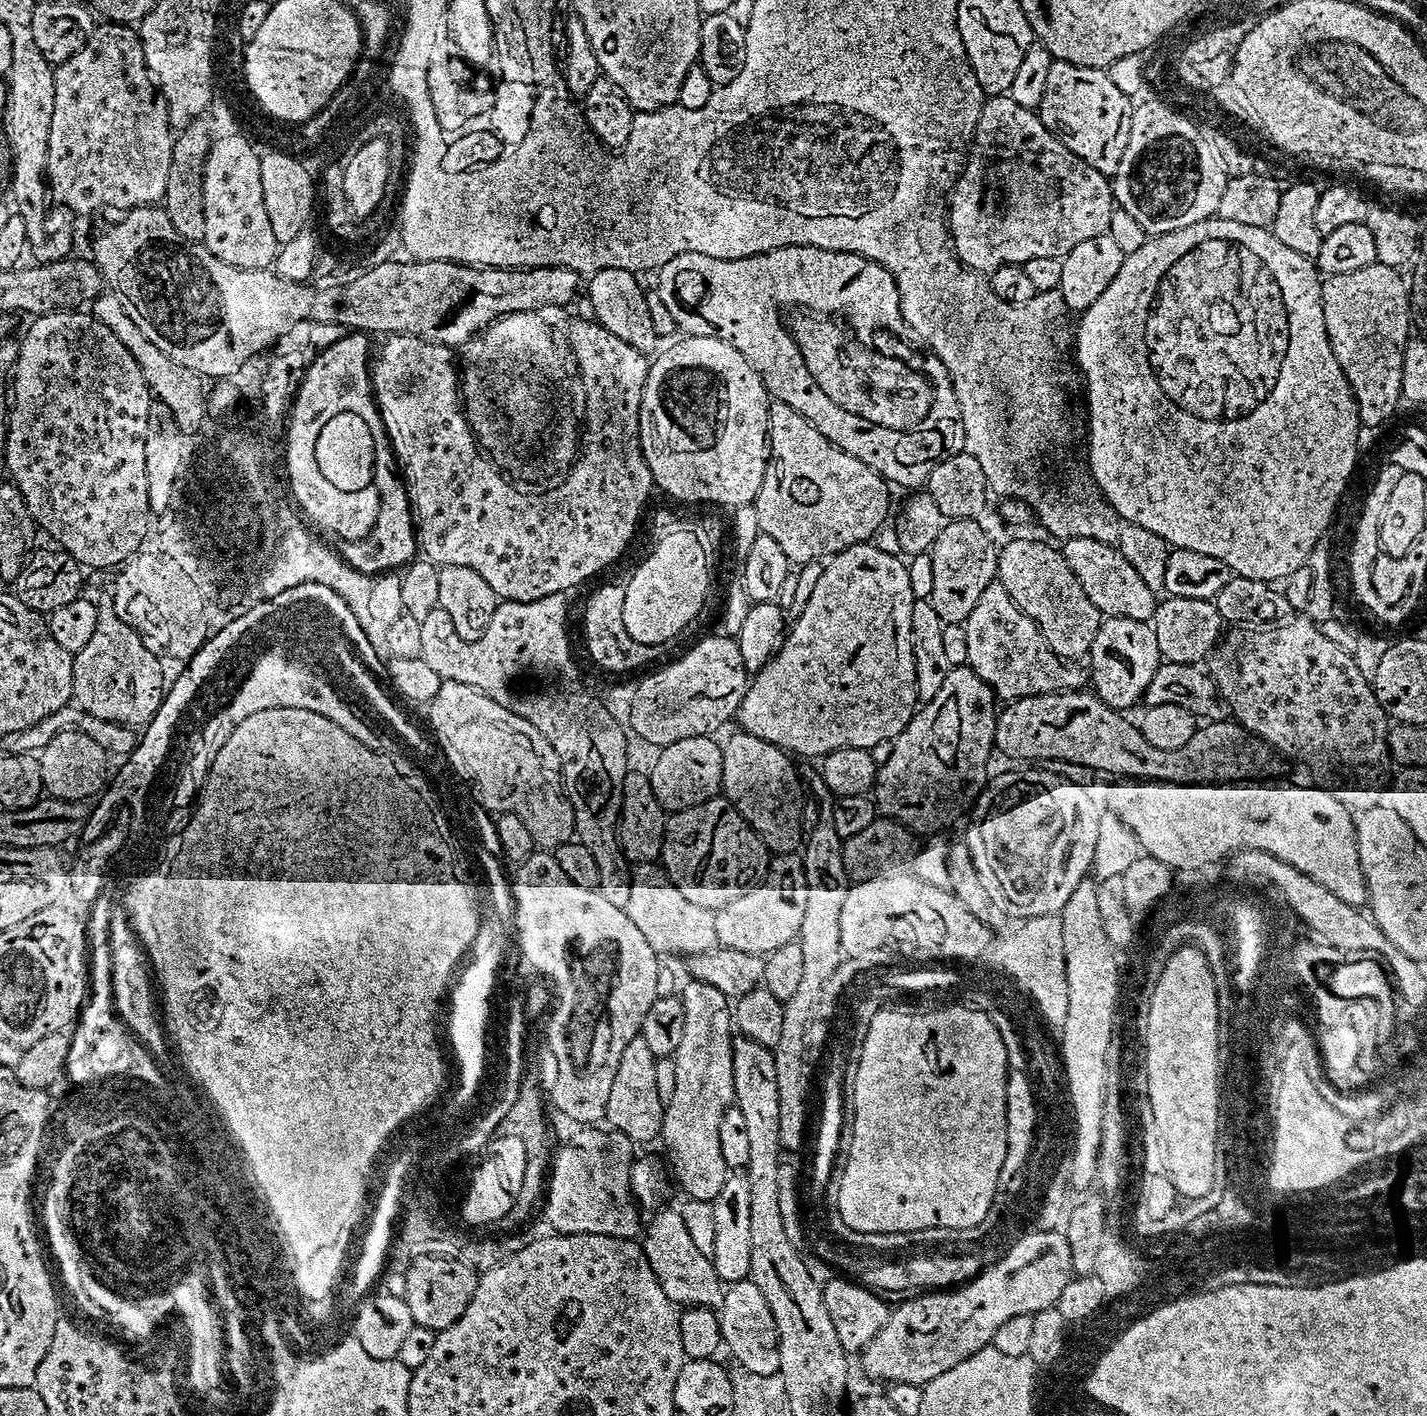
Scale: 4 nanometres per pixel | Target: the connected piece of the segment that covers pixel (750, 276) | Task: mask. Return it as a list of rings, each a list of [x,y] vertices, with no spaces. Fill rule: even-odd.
[[[782,246],[781,248],[775,248],[769,252],[763,252],[762,254],[754,254],[753,256],[747,256],[746,258],[710,258],[710,254],[694,254],[693,252],[687,252],[686,254],[678,254],[674,258],[670,258],[670,262],[666,262],[658,270],[658,276],[660,276],[660,284],[658,284],[658,291],[662,298],[662,302],[666,304],[668,310],[670,310],[671,317],[674,318],[677,329],[681,333],[689,336],[713,336],[719,340],[725,340],[730,346],[734,346],[734,350],[738,350],[742,354],[742,358],[746,358],[746,362],[750,362],[750,366],[760,376],[760,381],[764,384],[764,389],[768,391],[769,397],[773,401],[781,404],[788,404],[795,412],[802,414],[810,421],[813,426],[818,430],[818,434],[822,434],[828,441],[834,446],[838,446],[846,454],[850,454],[854,458],[858,458],[858,462],[866,462],[866,466],[870,466],[870,470],[874,470],[883,480],[888,481],[889,485],[895,486],[896,484],[900,488],[906,488],[905,490],[916,490],[921,486],[927,485],[928,482],[928,470],[933,464],[937,464],[940,460],[946,459],[948,456],[957,456],[959,452],[964,451],[964,427],[962,426],[962,414],[960,413],[960,407],[958,406],[958,398],[954,394],[954,386],[952,385],[952,379],[948,376],[946,366],[938,357],[929,354],[927,351],[915,352],[912,348],[896,348],[892,352],[892,356],[887,356],[884,352],[879,352],[878,349],[872,348],[880,340],[880,332],[884,336],[888,336],[891,332],[896,332],[899,328],[905,327],[904,315],[900,312],[900,291],[896,285],[896,279],[890,274],[890,270],[886,270],[878,262],[873,260],[867,260],[864,256],[859,256],[856,252],[839,252],[838,250],[826,250],[825,248],[819,248],[818,246]],[[788,316],[792,319],[792,336],[796,339],[796,348],[800,351],[800,356],[788,356]]]

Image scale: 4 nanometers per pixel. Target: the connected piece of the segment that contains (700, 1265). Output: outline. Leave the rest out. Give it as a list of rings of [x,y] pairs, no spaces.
[[[674,1206],[668,1207],[661,1207],[651,1215],[653,1218],[649,1224],[647,1221],[642,1236],[641,1248],[646,1254],[650,1268],[662,1287],[662,1292],[673,1304],[684,1308],[699,1307],[718,1310],[724,1301],[725,1283],[714,1269],[711,1256],[703,1254],[691,1240],[679,1209]]]

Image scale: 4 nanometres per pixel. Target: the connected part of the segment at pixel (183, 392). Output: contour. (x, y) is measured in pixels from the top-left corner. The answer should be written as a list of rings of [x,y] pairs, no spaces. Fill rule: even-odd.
[[[115,294],[97,296],[95,300],[91,301],[90,312],[98,322],[102,322],[102,326],[110,326],[110,330],[114,330],[118,342],[122,342],[122,346],[126,346],[126,350],[130,350],[130,354],[134,354],[134,362],[138,362],[153,397],[161,400],[166,406],[170,406],[178,426],[183,432],[193,434],[192,432],[198,431],[204,424],[204,418],[206,419],[209,415],[206,403],[206,385],[204,386],[205,381],[200,375],[194,370],[186,370],[186,366],[178,366],[178,362],[174,362],[174,358],[162,354],[162,350],[158,350],[158,346],[154,346],[154,342],[150,342],[150,338],[146,338],[146,334],[142,334],[142,330],[138,330],[138,326],[134,326],[134,322],[130,322],[130,314],[126,314],[124,302],[119,296]]]

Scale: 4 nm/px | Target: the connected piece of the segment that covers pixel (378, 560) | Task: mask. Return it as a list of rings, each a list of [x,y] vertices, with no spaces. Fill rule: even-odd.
[[[372,459],[372,484],[380,495],[380,509],[368,536],[354,544],[354,567],[362,574],[375,578],[403,569],[405,565],[400,561],[400,556],[406,556],[406,566],[411,564],[417,559],[418,545],[416,521],[412,518],[412,503],[408,501],[408,486],[404,483],[401,465],[384,464],[384,460]]]

